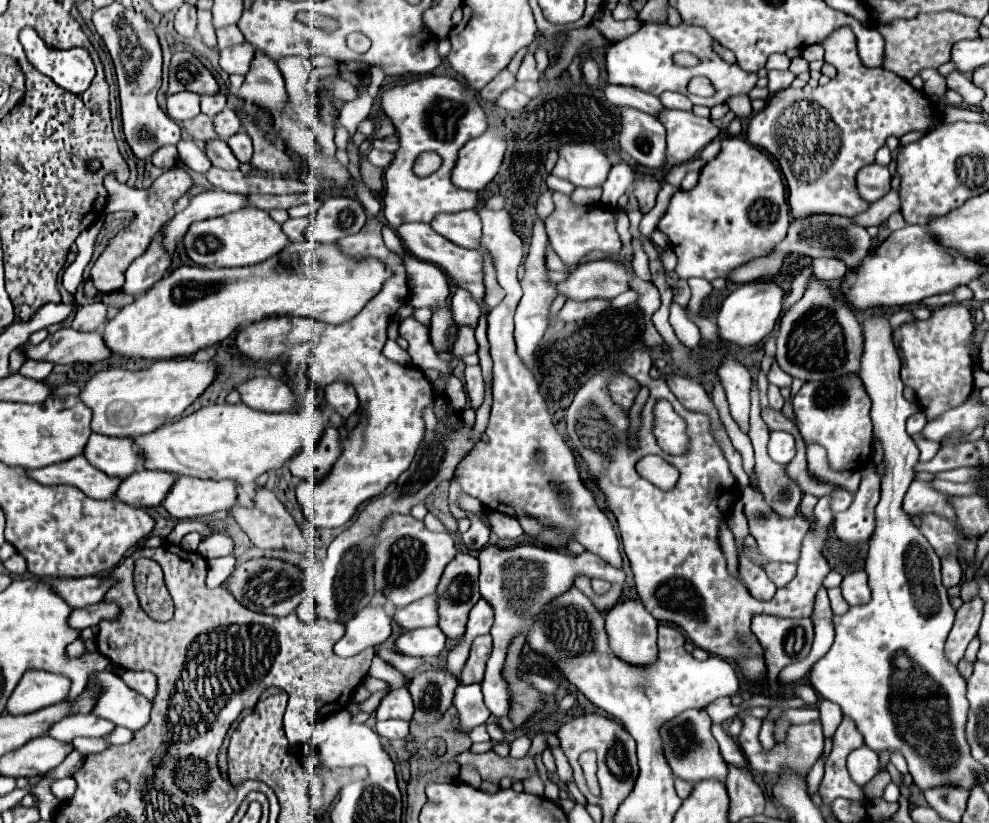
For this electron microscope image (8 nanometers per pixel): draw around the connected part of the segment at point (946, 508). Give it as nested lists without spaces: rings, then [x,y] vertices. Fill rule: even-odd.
[[[913,480],[905,494],[903,508],[909,514],[937,514],[949,522],[953,522],[953,520],[957,522],[957,514],[953,510],[951,496],[935,490],[931,486],[931,482]]]

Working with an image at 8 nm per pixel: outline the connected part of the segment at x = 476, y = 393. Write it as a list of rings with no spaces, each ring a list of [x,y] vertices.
[[[467,366],[465,368],[465,392],[467,392],[469,402],[475,410],[483,402],[483,390],[485,390],[485,382],[483,382],[481,368],[479,366]]]

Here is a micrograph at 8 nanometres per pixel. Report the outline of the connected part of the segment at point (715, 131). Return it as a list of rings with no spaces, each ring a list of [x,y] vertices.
[[[665,108],[657,118],[667,130],[667,160],[663,170],[691,160],[719,136],[719,128],[711,122],[711,118],[701,118],[693,112]]]

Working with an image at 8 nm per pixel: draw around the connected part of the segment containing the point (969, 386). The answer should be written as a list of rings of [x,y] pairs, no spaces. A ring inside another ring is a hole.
[[[949,304],[933,310],[933,316],[929,320],[917,320],[913,324],[905,324],[899,330],[893,332],[893,344],[897,348],[897,354],[901,358],[901,380],[905,386],[911,386],[917,394],[917,400],[927,414],[927,420],[933,420],[935,416],[943,414],[949,408],[955,408],[967,400],[967,396],[973,390],[973,364],[967,352],[967,344],[971,342],[973,332],[973,320],[970,311],[964,304]]]

